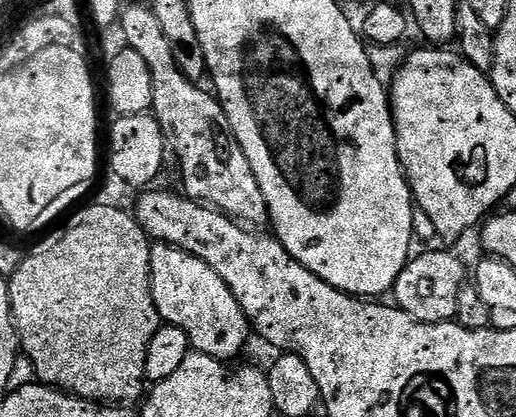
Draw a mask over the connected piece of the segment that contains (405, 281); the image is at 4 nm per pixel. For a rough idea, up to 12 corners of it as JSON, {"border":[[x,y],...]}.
{"border":[[448,250],[418,254],[395,305],[420,322],[453,321],[466,285]]}

